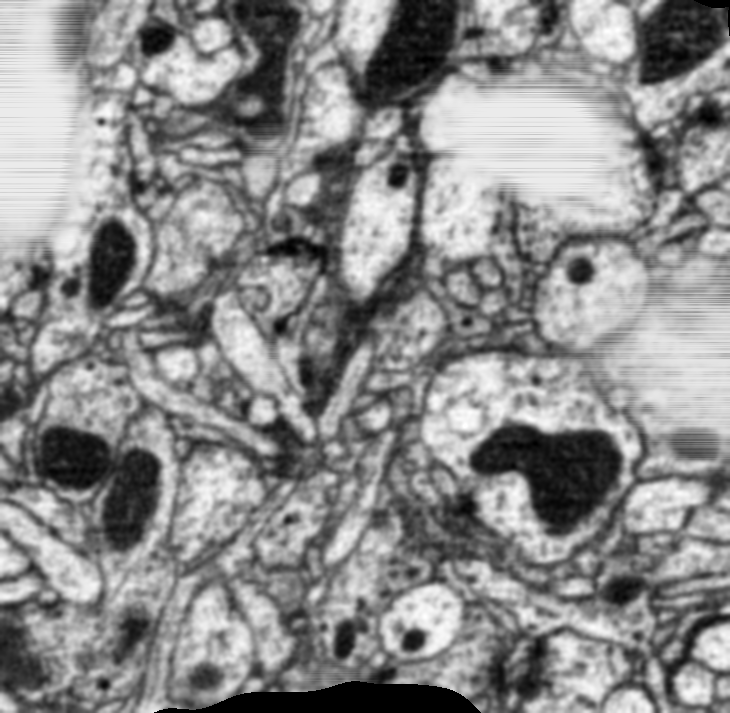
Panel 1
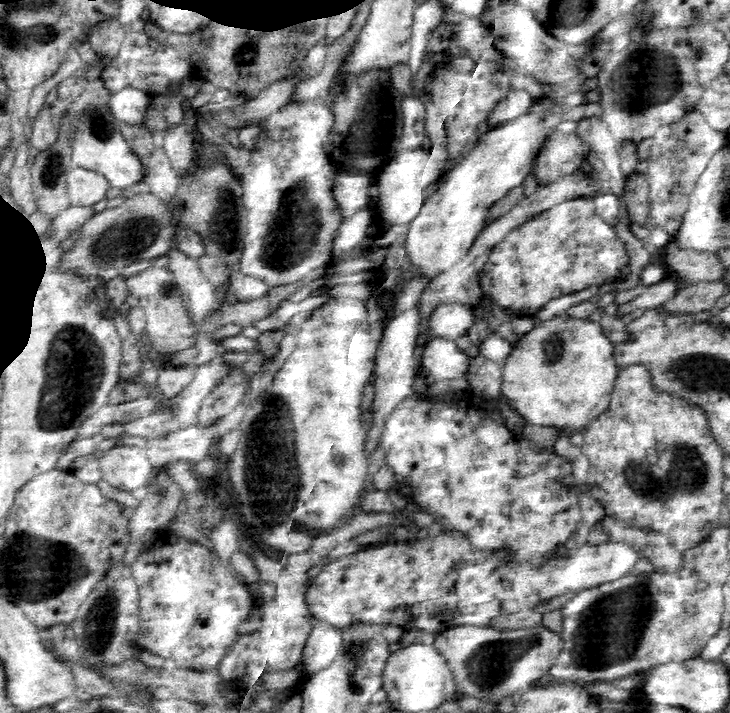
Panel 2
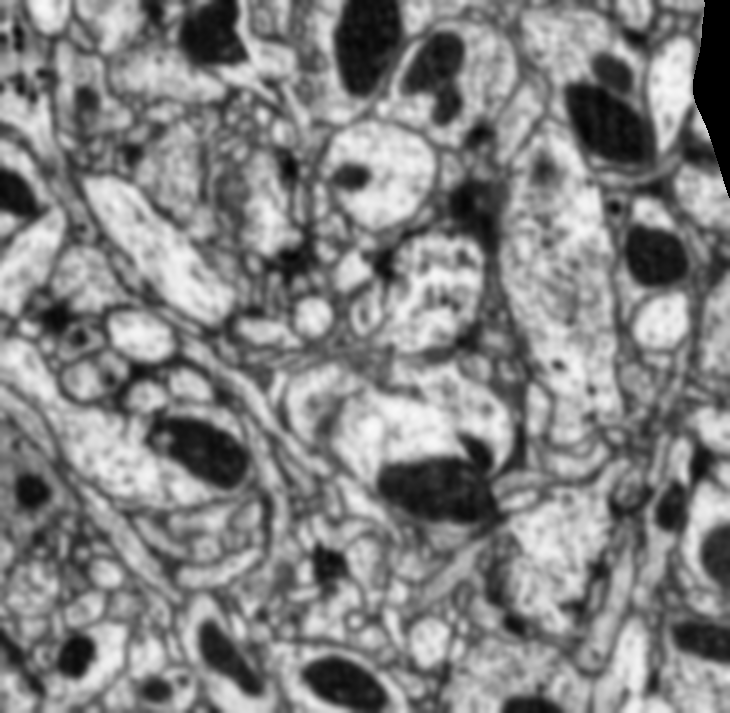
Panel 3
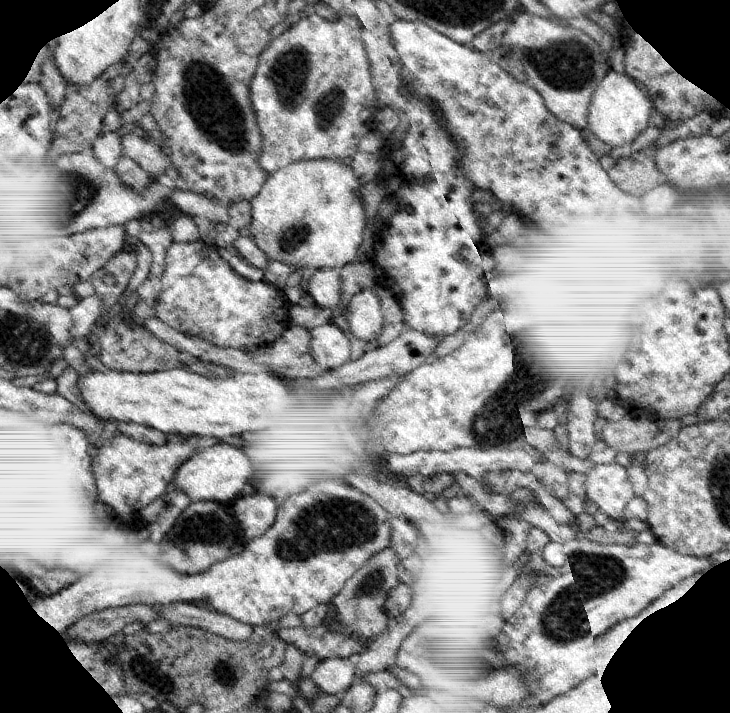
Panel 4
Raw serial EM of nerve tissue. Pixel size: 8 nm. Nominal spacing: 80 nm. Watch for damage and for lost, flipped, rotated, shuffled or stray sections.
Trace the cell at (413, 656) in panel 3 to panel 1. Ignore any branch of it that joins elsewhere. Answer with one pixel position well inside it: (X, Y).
(179, 363)

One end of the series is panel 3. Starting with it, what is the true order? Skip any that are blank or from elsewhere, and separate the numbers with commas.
3, 4, 2, 1

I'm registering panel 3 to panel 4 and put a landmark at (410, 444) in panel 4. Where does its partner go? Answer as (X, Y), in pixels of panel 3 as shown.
(317, 443)

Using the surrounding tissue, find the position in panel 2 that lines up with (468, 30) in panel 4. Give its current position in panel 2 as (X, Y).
(576, 612)

